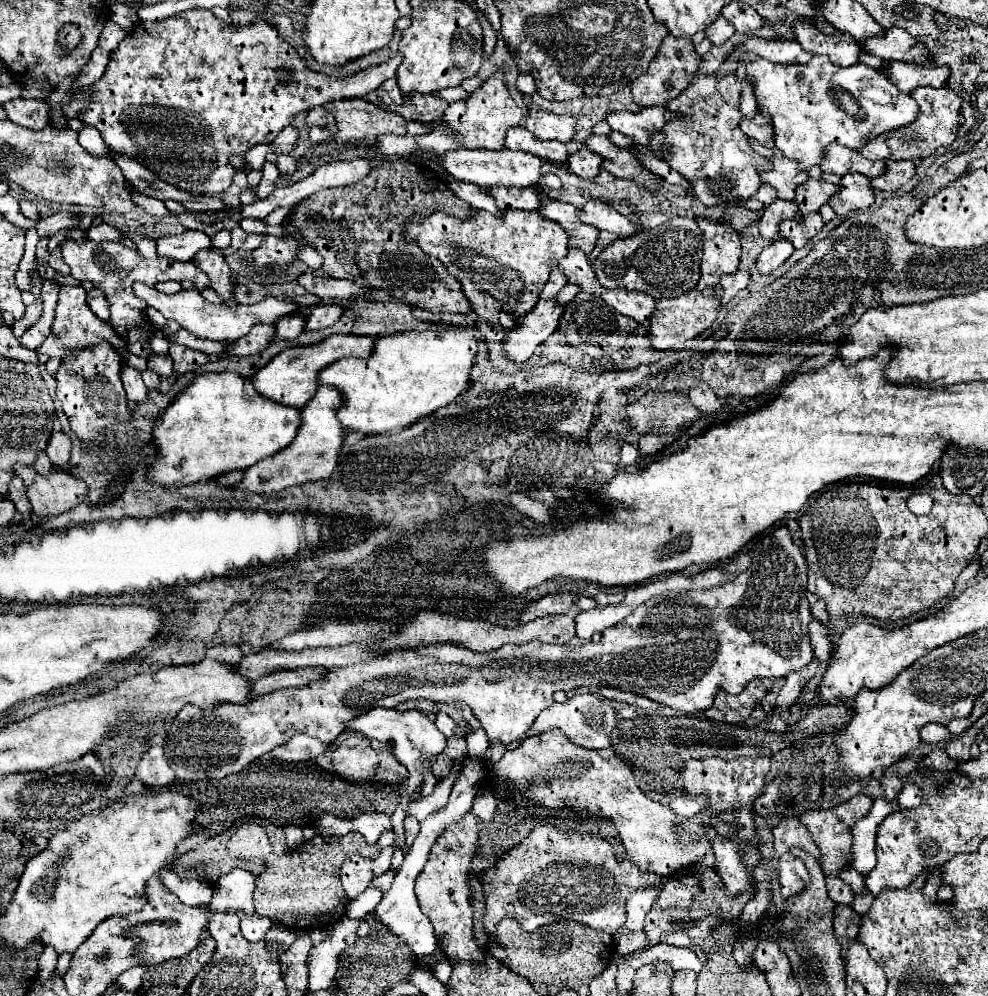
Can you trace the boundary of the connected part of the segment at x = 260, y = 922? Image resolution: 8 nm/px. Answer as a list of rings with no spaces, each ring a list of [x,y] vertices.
[[[240,913],[240,931],[244,935],[244,939],[248,941],[260,941],[260,933],[268,931],[268,919],[266,917],[246,917],[244,913]]]

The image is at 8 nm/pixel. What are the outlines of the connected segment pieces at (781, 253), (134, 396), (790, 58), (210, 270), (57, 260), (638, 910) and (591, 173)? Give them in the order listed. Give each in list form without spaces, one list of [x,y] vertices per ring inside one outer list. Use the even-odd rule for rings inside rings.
[[[776,239],[768,247],[764,247],[764,251],[760,253],[760,257],[756,259],[756,269],[762,275],[768,275],[776,267],[780,267],[792,253],[794,253],[794,245],[790,245],[790,241]]]
[[[124,365],[124,369],[122,369],[122,383],[124,383],[126,395],[128,395],[130,401],[144,403],[148,399],[148,389],[146,389],[146,385],[144,385],[138,369]]]
[[[750,37],[746,43],[740,45],[746,51],[754,51],[756,55],[774,61],[774,63],[806,63],[810,61],[810,53],[806,53],[798,41],[788,39],[774,39],[766,41],[760,37]]]
[[[202,249],[196,253],[194,263],[210,277],[214,291],[224,299],[224,303],[232,305],[234,303],[232,301],[234,283],[232,283],[232,271],[230,271],[228,263],[224,261],[224,257],[210,249]]]
[[[60,245],[52,251],[52,255],[50,255],[50,267],[54,269],[54,271],[58,271],[58,273],[62,273],[62,275],[70,275],[70,269],[64,265],[64,261],[62,261],[62,253],[60,253]]]
[[[660,887],[654,889],[638,889],[628,895],[628,919],[624,927],[620,927],[620,935],[638,933],[644,929],[646,913],[652,908],[652,901],[660,895]]]
[[[586,147],[572,153],[568,159],[568,169],[582,179],[594,179],[600,173],[600,165],[602,165],[602,157]]]

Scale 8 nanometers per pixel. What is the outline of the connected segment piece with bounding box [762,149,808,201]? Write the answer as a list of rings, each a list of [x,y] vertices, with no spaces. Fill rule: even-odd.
[[[774,149],[774,157],[770,161],[772,161],[772,171],[762,173],[762,181],[770,183],[778,191],[780,199],[786,199],[786,201],[794,199],[796,187],[806,183],[808,175],[800,171],[798,165],[794,165],[794,161],[784,157],[778,149]]]

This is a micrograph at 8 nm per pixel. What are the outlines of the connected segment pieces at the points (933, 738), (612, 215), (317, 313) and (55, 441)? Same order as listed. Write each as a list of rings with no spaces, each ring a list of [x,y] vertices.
[[[930,723],[930,725],[924,725],[920,729],[920,737],[924,743],[940,743],[942,739],[946,739],[950,735],[948,727],[940,725],[940,723]]]
[[[588,201],[584,205],[584,209],[578,213],[578,217],[580,217],[580,221],[590,223],[600,231],[614,233],[618,239],[632,237],[640,231],[638,223],[628,221],[624,215],[620,215],[616,209],[612,209],[610,205],[602,203],[602,201]]]
[[[316,305],[306,313],[306,331],[332,327],[342,315],[342,307],[338,305]]]
[[[54,431],[50,437],[50,443],[48,443],[48,449],[46,449],[46,455],[48,455],[52,467],[66,469],[68,461],[70,461],[70,449],[72,449],[70,439],[62,431]]]

